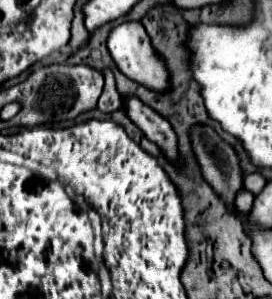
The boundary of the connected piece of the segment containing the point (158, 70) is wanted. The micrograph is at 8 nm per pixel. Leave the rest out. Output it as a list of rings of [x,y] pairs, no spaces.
[[[122,23],[122,25],[114,27],[108,37],[108,49],[110,49],[110,55],[116,63],[116,67],[128,79],[132,79],[152,91],[164,91],[164,89],[168,91],[168,67],[166,67],[164,59],[160,59],[160,55],[156,55],[142,23]]]

